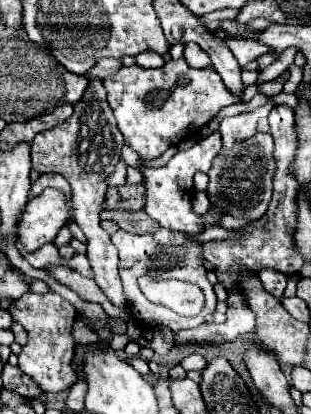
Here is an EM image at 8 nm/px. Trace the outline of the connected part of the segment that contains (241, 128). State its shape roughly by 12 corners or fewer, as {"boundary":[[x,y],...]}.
{"boundary":[[274,99],[252,113],[226,117],[220,123],[224,149],[252,137],[256,123],[274,109]]}

